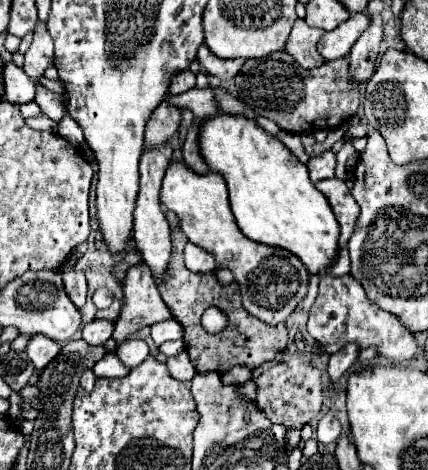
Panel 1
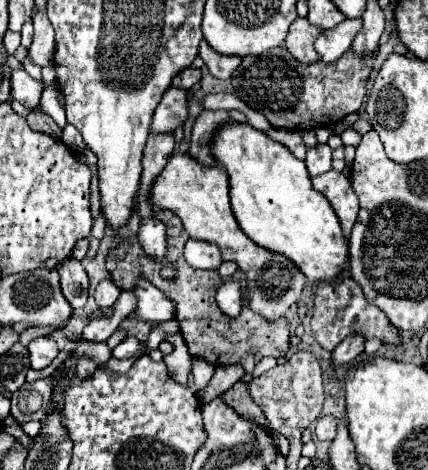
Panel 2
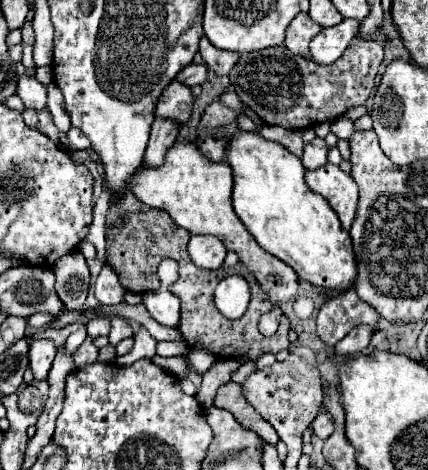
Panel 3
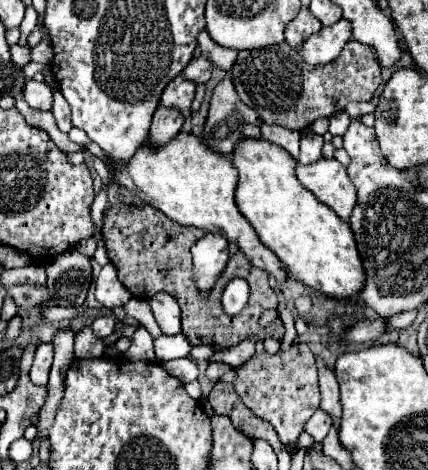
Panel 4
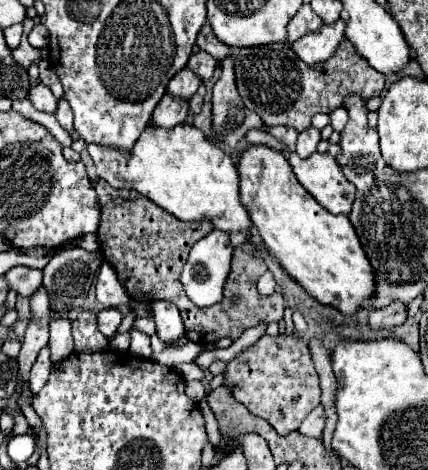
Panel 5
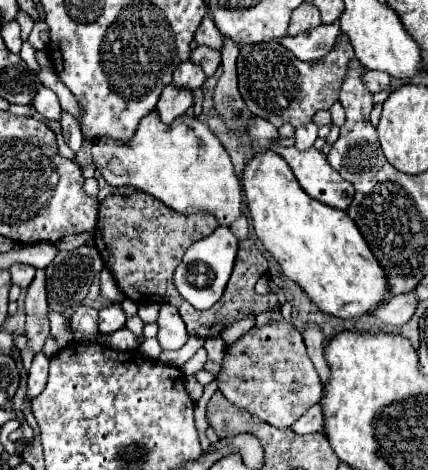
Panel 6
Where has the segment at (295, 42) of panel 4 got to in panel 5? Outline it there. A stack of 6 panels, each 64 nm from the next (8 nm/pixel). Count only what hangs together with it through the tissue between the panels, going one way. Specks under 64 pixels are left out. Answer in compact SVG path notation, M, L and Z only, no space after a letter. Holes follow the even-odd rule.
M302 4L298 14L288 22L288 42L296 42L300 36L314 32L322 26L322 20L312 12L310 4Z

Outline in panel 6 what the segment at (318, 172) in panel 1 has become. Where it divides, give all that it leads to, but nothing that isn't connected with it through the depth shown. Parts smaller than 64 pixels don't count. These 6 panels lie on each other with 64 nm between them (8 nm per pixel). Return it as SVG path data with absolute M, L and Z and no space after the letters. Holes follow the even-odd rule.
M310 122L308 126L296 128L296 136L294 136L294 140L296 140L296 148L300 148L300 150L308 150L308 148L314 146L316 138L318 138L318 126L316 126L314 122Z

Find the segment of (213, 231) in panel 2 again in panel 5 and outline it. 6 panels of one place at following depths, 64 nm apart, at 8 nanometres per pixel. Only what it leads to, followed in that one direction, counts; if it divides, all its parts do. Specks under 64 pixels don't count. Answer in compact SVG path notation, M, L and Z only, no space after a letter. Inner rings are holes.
M180 124L172 130L150 126L142 132L132 152L118 152L114 148L88 144L88 154L96 164L98 178L108 180L112 188L136 190L140 196L152 200L178 220L210 220L216 230L224 230L228 234L250 234L252 222L240 204L238 172L234 160L224 148L208 142L206 136L190 124Z

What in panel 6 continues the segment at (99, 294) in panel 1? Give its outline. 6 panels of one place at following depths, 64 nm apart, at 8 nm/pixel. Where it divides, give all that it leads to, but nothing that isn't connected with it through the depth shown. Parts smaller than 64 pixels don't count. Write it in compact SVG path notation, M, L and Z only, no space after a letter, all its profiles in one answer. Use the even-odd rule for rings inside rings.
M108 268L100 272L100 294L112 304L124 300L124 294L120 292L120 288L116 288L116 280L112 280L112 272L108 272Z

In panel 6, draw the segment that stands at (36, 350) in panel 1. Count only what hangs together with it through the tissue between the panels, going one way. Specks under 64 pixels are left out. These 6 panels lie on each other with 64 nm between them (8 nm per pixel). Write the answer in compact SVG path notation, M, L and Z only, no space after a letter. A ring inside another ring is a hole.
M38 352L34 356L34 362L28 374L28 396L30 398L36 398L44 390L46 378L48 378L48 356L44 352Z

